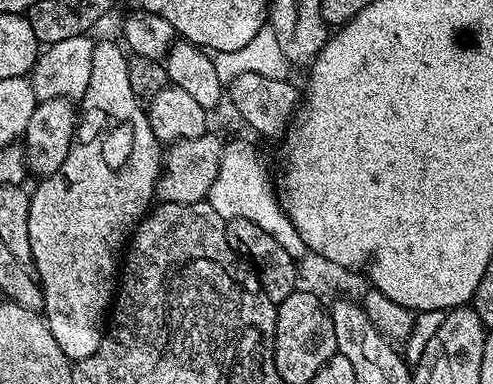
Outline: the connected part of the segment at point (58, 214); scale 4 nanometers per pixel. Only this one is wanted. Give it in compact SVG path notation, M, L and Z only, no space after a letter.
M100 40L93 47L93 72L89 75L89 87L85 87L85 95L77 105L75 139L71 143L69 155L65 155L65 163L61 163L57 173L42 178L38 182L40 185L33 189L31 202L29 203L29 247L31 248L33 272L39 282L39 288L43 290L41 313L47 322L49 331L53 331L53 339L57 339L57 347L61 347L61 351L65 351L65 355L73 363L89 359L89 355L93 355L93 351L97 351L97 347L101 347L101 339L105 332L105 326L109 321L109 310L112 308L113 298L117 292L117 274L121 269L121 254L128 242L132 240L139 222L147 216L153 202L156 200L155 184L159 182L159 174L165 165L161 143L153 135L153 127L149 127L146 108L141 104L139 97L133 95L133 87L129 83L127 59L128 54L119 41L117 43L115 41Z

